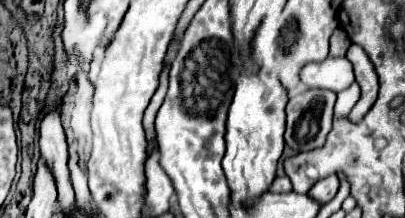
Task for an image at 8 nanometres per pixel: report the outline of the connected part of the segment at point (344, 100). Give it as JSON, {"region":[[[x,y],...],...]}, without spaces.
{"region":[[[354,82],[354,84],[346,90],[337,93],[337,100],[334,107],[334,117],[337,119],[347,117],[356,102],[359,100],[359,97],[360,87],[357,82]]]}

